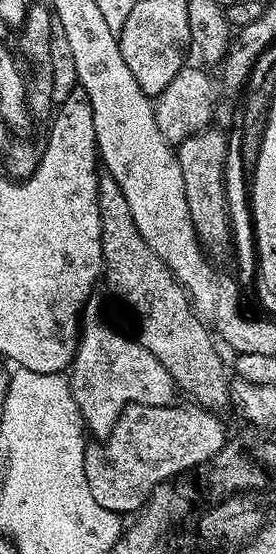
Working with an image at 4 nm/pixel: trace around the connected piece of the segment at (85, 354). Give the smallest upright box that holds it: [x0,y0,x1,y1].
[68,311,176,437]

